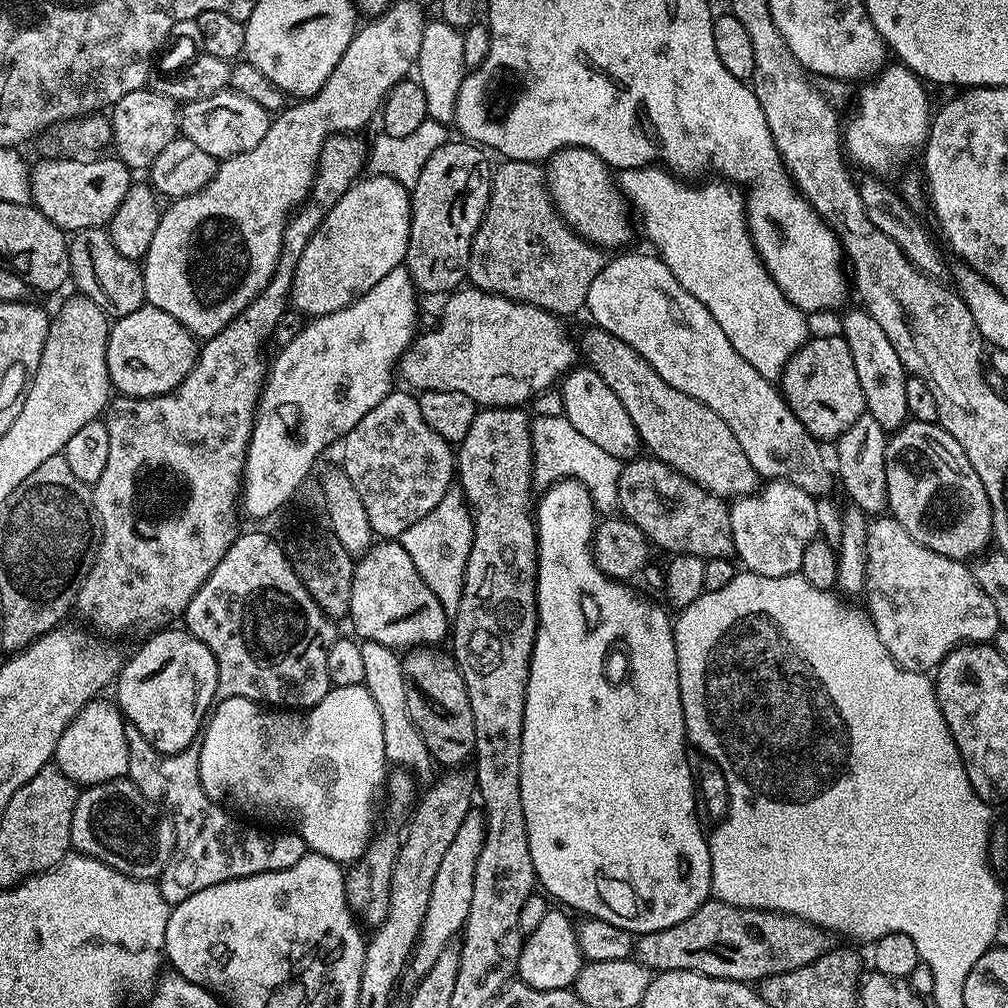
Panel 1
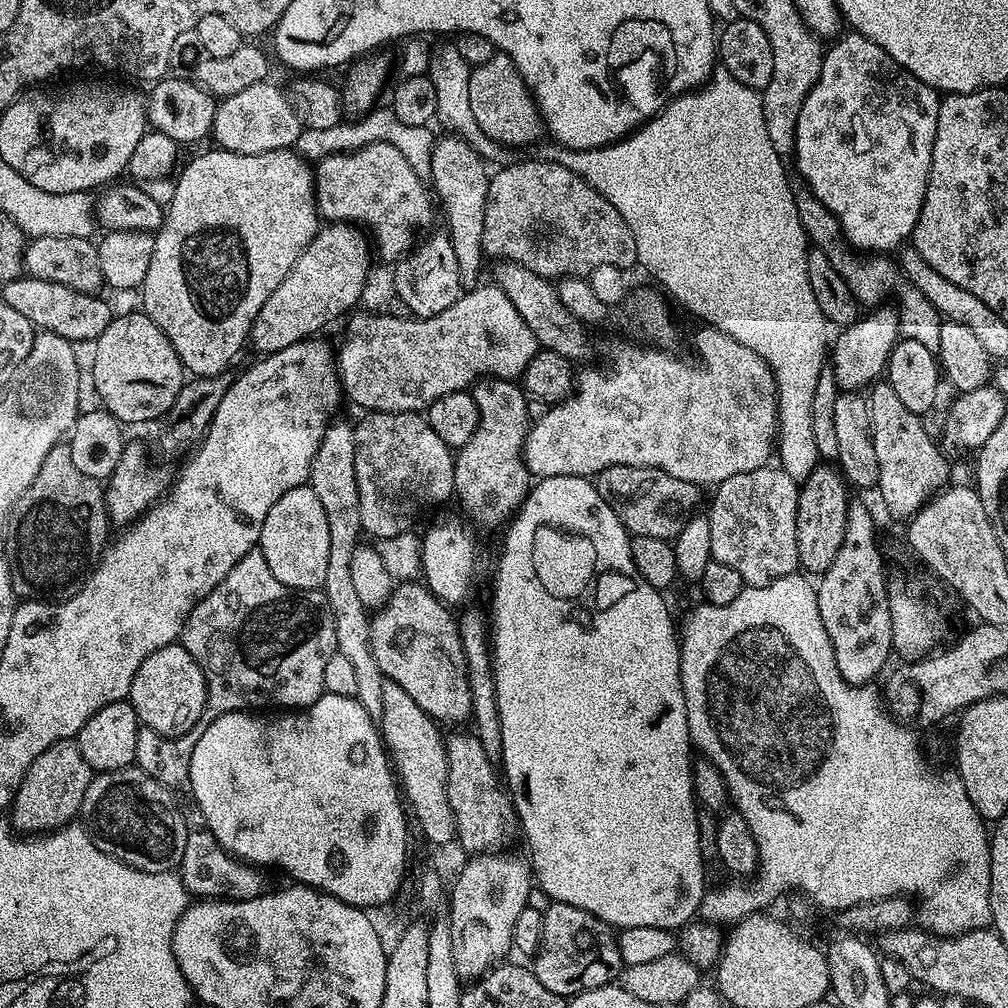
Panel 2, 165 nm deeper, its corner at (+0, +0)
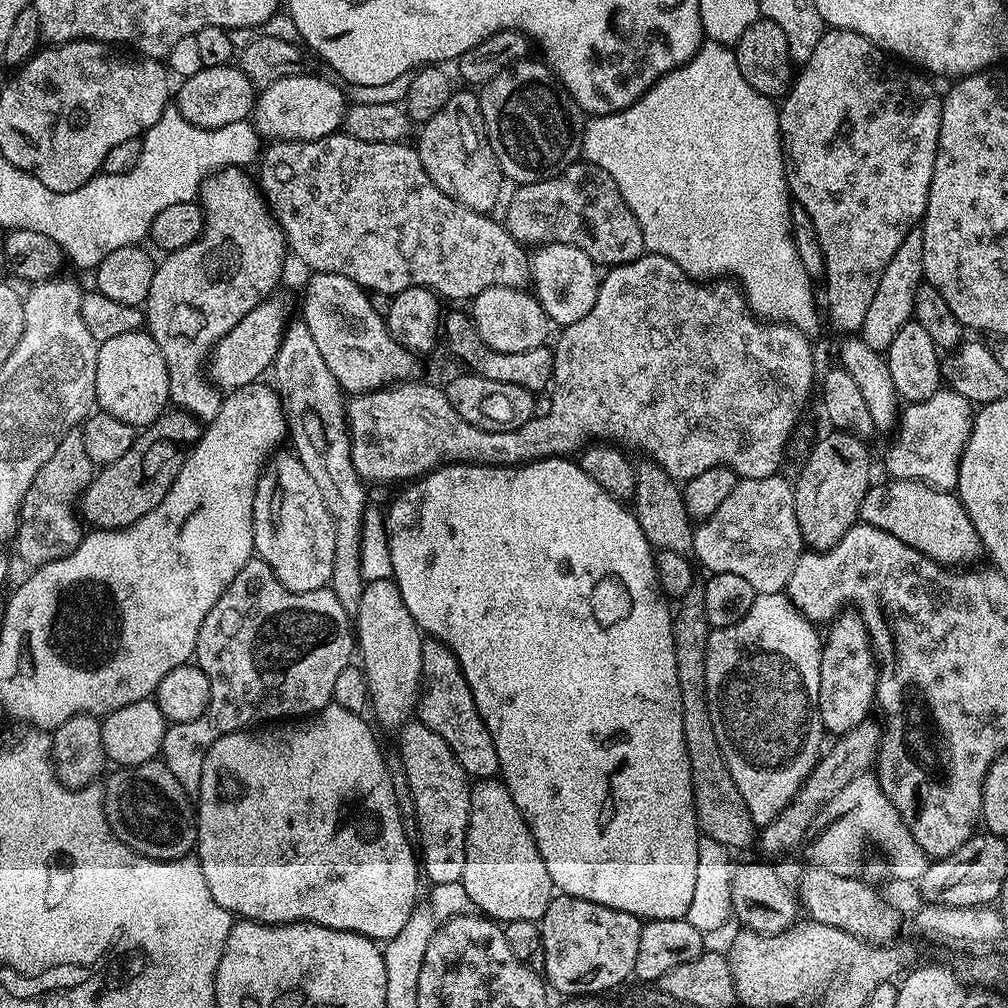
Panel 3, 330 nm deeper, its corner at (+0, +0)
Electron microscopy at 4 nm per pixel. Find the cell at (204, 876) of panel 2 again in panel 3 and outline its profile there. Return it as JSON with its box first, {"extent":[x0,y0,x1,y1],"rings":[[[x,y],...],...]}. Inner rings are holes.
{"extent":[158,560,354,782],"rings":[[[247,560],[197,630],[194,663],[208,679],[208,709],[188,724],[165,727],[158,756],[172,777],[184,782],[188,772],[199,773],[202,753],[220,736],[230,736],[261,722],[304,718],[328,707],[332,700],[334,678],[349,667],[351,660],[348,659],[354,656],[354,636],[349,630],[349,621],[347,624],[340,620],[343,616],[343,608],[328,590],[288,592],[276,581],[276,575],[264,560]]]}

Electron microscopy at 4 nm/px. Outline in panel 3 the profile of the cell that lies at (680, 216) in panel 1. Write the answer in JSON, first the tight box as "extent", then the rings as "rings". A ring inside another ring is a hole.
{"extent":[580,42,818,334],"rings":[[[715,42],[701,43],[700,49],[689,58],[688,63],[654,81],[629,108],[605,116],[593,116],[587,122],[589,124],[585,126],[584,133],[580,136],[580,148],[585,156],[583,159],[593,169],[603,173],[616,189],[617,195],[636,219],[637,226],[641,230],[642,242],[651,255],[665,256],[697,282],[711,281],[711,276],[731,278],[738,285],[753,316],[765,322],[791,324],[799,332],[812,334],[818,324],[816,302],[812,294],[813,281],[806,274],[798,258],[798,250],[792,241],[793,207],[790,205],[778,108],[773,97],[758,94],[758,90],[754,90],[754,86],[750,86],[750,82],[742,78],[736,65],[736,55],[729,45]]]}

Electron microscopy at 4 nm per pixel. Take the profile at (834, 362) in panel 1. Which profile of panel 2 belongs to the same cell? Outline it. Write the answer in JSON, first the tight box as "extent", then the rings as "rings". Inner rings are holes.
{"extent":[830,306,901,392],"rings":[[[880,306],[872,312],[868,317],[857,319],[856,323],[849,324],[843,329],[844,332],[840,337],[835,337],[834,343],[830,348],[830,367],[834,378],[838,382],[840,389],[846,392],[860,392],[869,386],[877,383],[885,375],[888,359],[892,353],[892,348],[896,345],[896,341],[901,339],[900,334],[900,314],[895,307]]]}

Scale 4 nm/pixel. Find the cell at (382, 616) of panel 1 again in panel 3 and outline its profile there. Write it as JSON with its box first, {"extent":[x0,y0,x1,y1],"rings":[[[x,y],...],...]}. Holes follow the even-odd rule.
{"extent":[418,638,500,780],"rings":[[[428,638],[421,643],[420,661],[424,665],[420,671],[423,691],[418,696],[419,723],[426,725],[431,732],[448,743],[454,758],[469,777],[476,780],[493,779],[500,770],[496,747],[483,718],[476,712],[472,691],[466,682],[464,671],[456,661],[456,655],[448,645],[435,638]]]}

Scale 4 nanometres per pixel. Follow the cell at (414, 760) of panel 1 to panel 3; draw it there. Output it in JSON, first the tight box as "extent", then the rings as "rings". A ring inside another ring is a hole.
{"extent":[398,722,470,885],"rings":[[[409,722],[399,729],[398,736],[400,764],[404,767],[404,780],[412,795],[416,828],[420,831],[418,852],[422,857],[423,875],[425,872],[433,885],[458,884],[462,878],[462,866],[466,862],[466,834],[470,814],[469,777],[454,758],[448,743],[426,725]]]}

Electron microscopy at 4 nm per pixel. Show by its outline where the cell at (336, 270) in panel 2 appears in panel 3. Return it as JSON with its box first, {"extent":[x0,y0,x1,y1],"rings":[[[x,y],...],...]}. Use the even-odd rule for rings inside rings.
{"extent":[206,298,284,390],"rings":[[[265,298],[250,314],[241,318],[217,343],[210,353],[206,372],[211,383],[220,390],[235,390],[255,385],[260,375],[267,373],[276,356],[276,347],[283,335],[284,310],[280,303]]]}

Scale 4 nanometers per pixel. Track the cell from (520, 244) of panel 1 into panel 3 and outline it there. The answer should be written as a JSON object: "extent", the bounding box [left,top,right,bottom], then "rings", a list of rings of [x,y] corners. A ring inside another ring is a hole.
{"extent":[502,163,645,266],"rings":[[[579,163],[569,168],[561,167],[555,174],[549,174],[533,184],[519,185],[515,189],[516,193],[509,198],[508,209],[502,217],[504,228],[517,245],[569,244],[596,266],[615,266],[638,259],[645,251],[645,246],[636,219],[617,195],[616,189],[599,171],[593,170],[587,163]]]}

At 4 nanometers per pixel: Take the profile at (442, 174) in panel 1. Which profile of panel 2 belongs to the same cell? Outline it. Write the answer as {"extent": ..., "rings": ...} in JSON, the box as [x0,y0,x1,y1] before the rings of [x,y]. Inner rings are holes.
{"extent":[391,231,462,318],"rings":[[[443,231],[440,232],[426,237],[421,244],[419,241],[413,251],[395,261],[394,264],[396,273],[392,276],[391,287],[398,292],[399,298],[402,298],[408,307],[409,313],[416,318],[442,314],[442,310],[454,306],[454,302],[462,294],[454,246],[450,236]]]}

